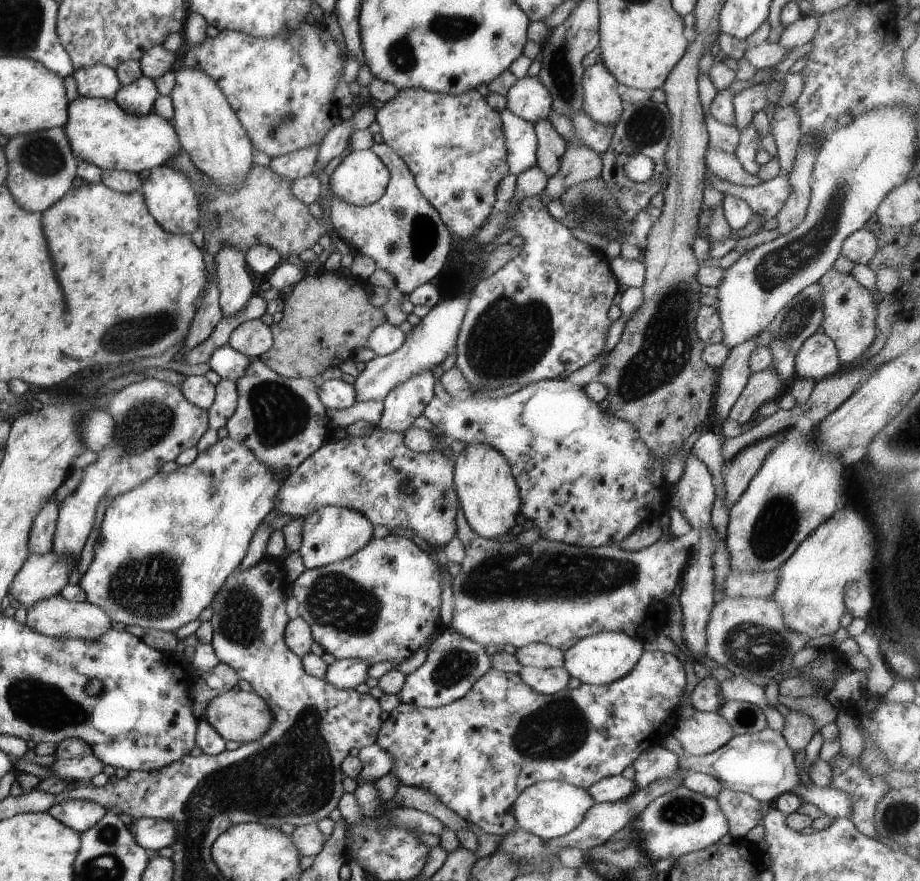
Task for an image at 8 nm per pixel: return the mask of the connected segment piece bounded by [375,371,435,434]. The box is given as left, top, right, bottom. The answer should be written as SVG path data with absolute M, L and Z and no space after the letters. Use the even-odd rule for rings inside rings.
M421 371L416 375L405 379L400 385L394 386L382 400L382 411L378 416L376 426L382 431L405 432L410 424L421 415L421 411L433 396L433 381L435 375L433 371Z

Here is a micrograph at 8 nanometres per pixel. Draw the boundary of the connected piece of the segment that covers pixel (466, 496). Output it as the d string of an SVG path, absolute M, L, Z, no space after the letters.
M469 443L453 459L452 481L458 506L471 530L484 539L507 532L519 514L520 498L506 458L488 444Z

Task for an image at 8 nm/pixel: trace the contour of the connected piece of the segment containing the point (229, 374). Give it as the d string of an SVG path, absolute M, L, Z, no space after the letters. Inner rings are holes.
M228 344L216 348L206 362L221 379L229 379L234 383L245 372L251 362L250 357L237 352Z

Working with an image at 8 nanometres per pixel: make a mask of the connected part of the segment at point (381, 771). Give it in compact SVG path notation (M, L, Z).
M375 742L360 748L357 757L362 764L362 769L355 778L359 785L377 781L389 772L392 765L392 756Z

